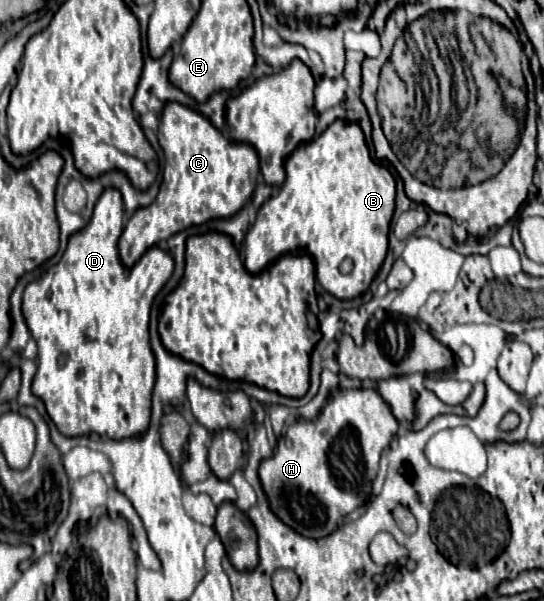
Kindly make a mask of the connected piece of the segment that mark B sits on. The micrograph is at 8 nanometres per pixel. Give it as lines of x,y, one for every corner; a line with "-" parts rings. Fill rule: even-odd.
338,119
316,139
298,145
288,157
286,181
282,183
278,193
260,207
256,221
244,239
244,265
250,273
260,273
272,261
276,261
276,257
284,253
304,251
314,259
316,277
328,293
338,299
354,299
370,287
372,279
384,263
390,219
394,213
394,197
394,177
388,169
384,169
370,157
360,125
-
344,259
354,261
354,269
350,273
340,271

